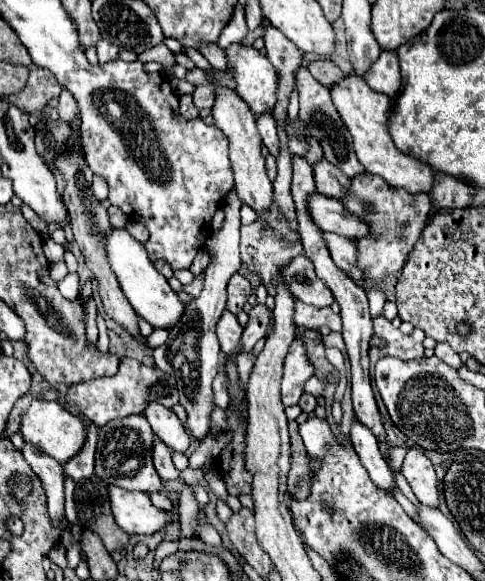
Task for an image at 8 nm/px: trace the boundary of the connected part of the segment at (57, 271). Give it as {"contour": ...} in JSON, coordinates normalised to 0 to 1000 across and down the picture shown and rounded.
{"contour":[[[130,446],[126,449],[118,449],[118,453],[109,453],[101,460],[101,470],[105,480],[120,487],[122,482],[132,480],[132,477],[140,472],[138,458]]]}

